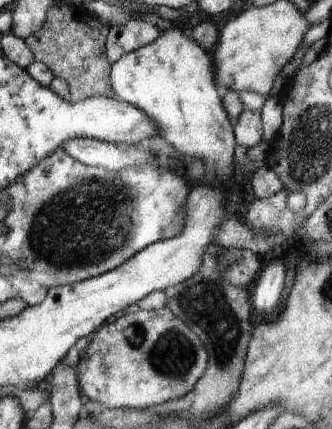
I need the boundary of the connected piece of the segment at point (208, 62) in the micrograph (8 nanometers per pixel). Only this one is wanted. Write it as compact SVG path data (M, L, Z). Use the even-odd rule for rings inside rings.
M178 25L175 28L160 30L159 36L147 46L125 54L112 63L110 70L111 90L116 99L121 99L139 110L143 110L157 126L157 134L167 144L171 144L179 154L213 164L219 178L233 178L234 147L238 144L233 132L233 122L225 112L222 98L215 84L215 66L210 53L185 34Z

